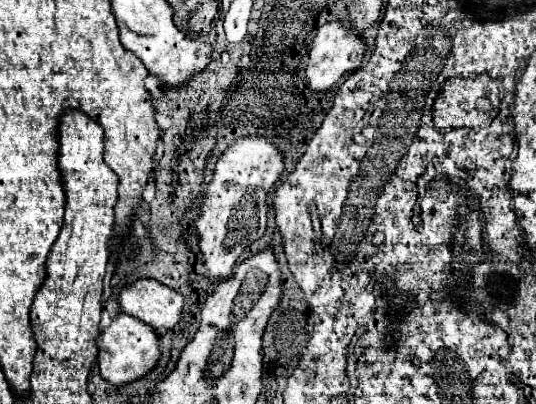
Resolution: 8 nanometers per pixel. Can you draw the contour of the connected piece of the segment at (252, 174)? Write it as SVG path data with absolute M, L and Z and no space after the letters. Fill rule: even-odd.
M249 135L237 139L217 161L213 181L205 187L203 203L197 217L197 233L201 237L199 247L205 259L205 267L211 277L231 277L233 267L245 247L257 241L267 227L267 193L273 193L275 183L283 177L285 151L271 139L261 135Z

